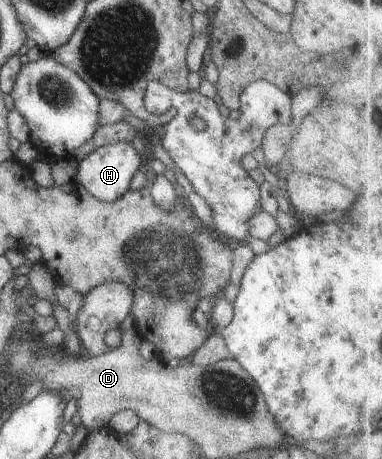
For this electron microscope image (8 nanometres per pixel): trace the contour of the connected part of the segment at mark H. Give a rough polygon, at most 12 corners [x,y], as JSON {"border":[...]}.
{"border":[[116,141],[84,157],[75,179],[99,201],[124,195],[142,159]]}

